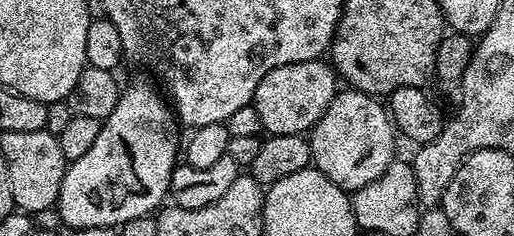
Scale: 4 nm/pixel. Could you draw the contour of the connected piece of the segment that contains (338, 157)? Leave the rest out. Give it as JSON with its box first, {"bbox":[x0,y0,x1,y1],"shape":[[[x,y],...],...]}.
{"bbox":[307,89,399,192],"shape":[[[342,89],[307,135],[312,165],[340,190],[352,192],[363,188],[363,184],[371,184],[371,180],[379,180],[395,161],[393,149],[399,138],[389,110],[377,102],[380,101],[374,95],[361,90]]]}

